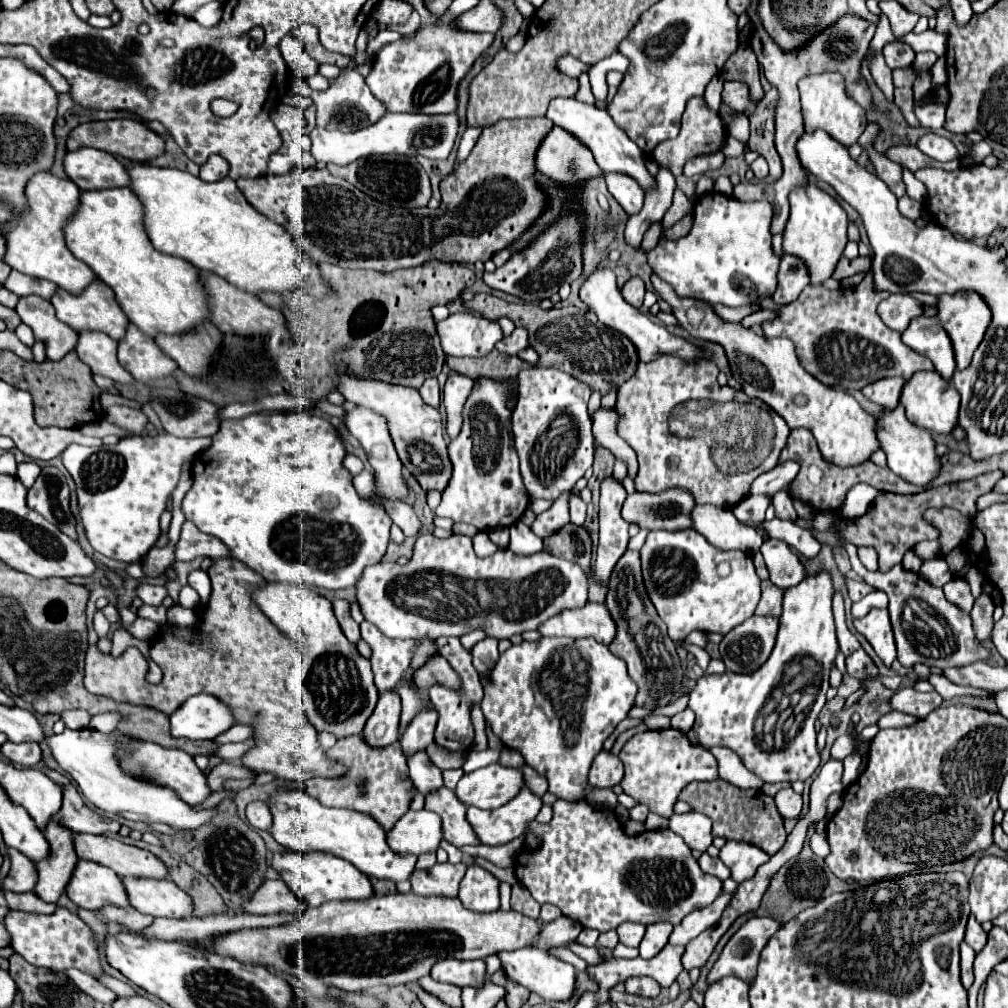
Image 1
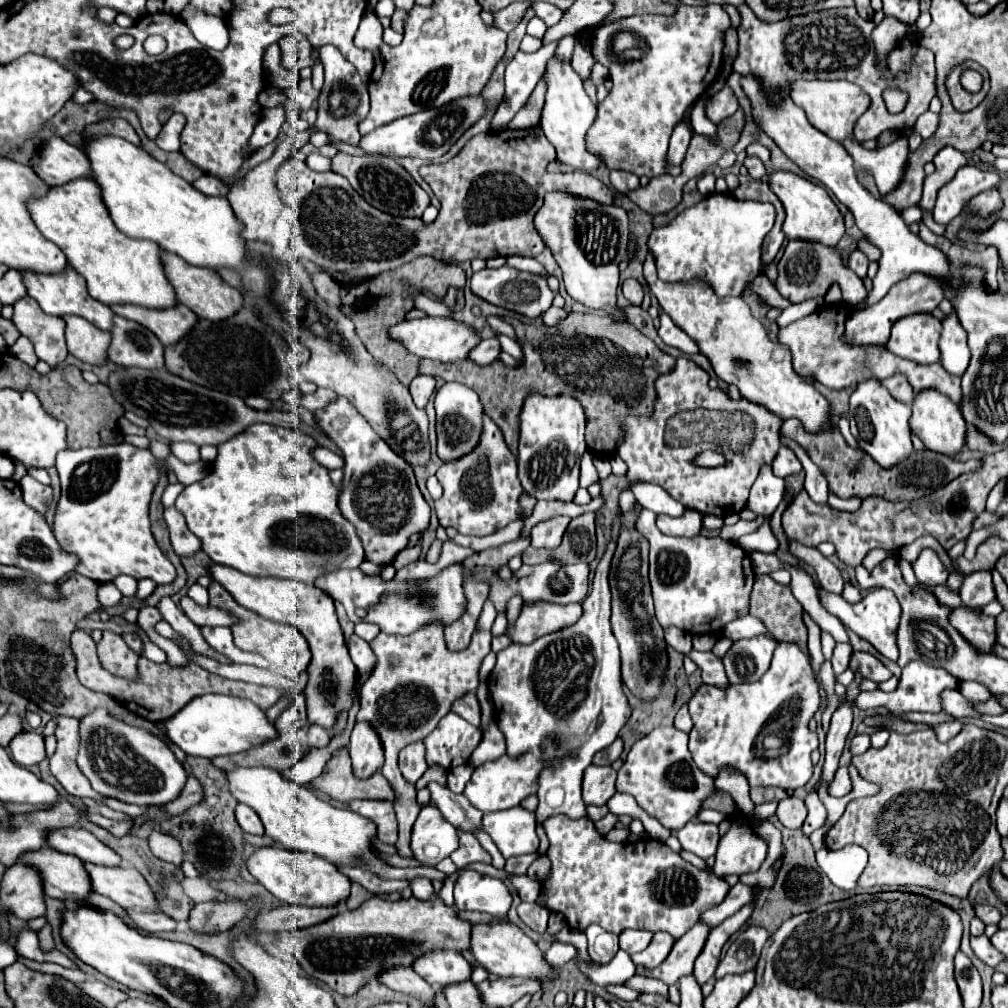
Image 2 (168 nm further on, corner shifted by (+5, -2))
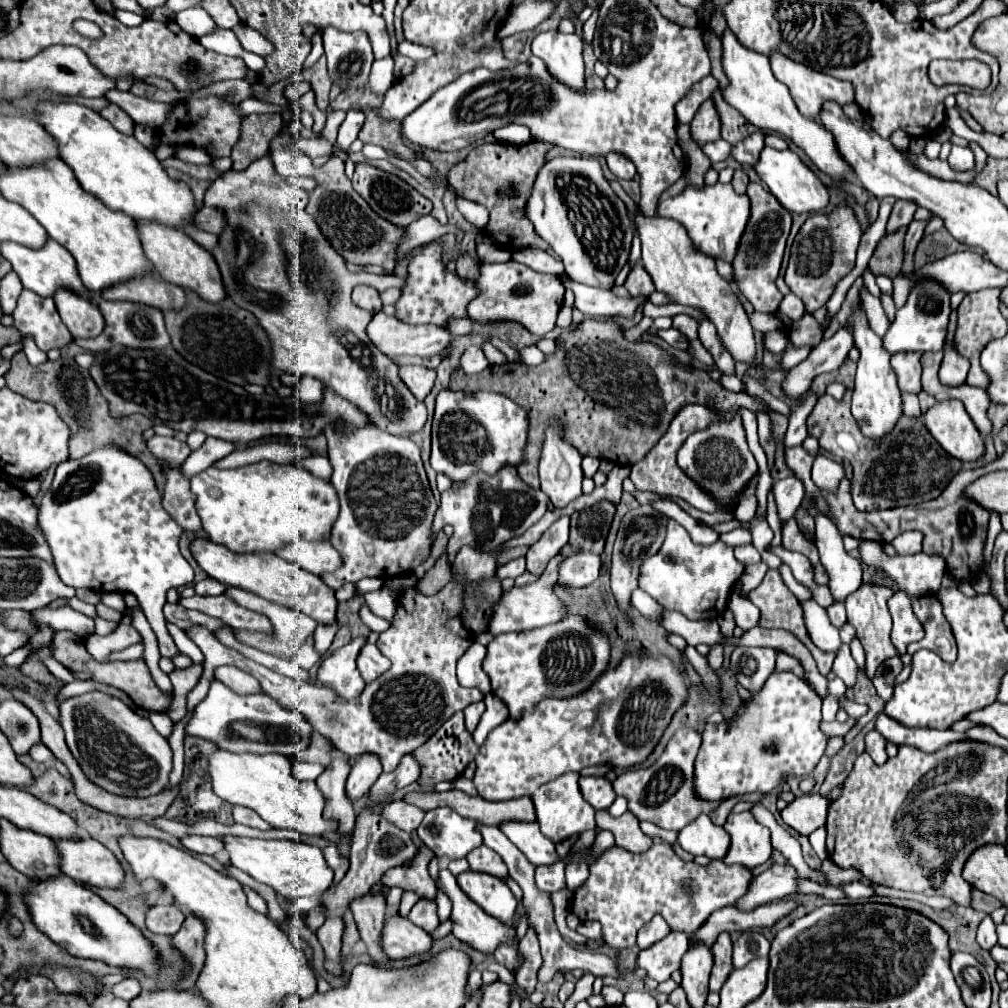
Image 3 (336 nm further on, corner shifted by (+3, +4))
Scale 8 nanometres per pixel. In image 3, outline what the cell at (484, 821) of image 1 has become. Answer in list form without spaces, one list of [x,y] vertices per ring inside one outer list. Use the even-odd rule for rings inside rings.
[[[508,822],[500,826],[506,838],[520,850],[534,866],[546,866],[558,862],[558,852],[554,842],[544,836],[538,828],[538,822]]]

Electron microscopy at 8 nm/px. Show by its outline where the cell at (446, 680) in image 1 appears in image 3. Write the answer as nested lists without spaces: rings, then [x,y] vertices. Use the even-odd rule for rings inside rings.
[[[474,702],[474,704],[466,706],[464,716],[466,716],[466,730],[468,730],[468,732],[474,732],[474,730],[476,730],[482,712],[484,712],[484,702]]]

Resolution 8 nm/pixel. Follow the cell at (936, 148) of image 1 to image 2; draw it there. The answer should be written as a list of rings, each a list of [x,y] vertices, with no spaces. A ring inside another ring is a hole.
[[[946,146],[946,148],[942,148],[934,156],[932,162],[936,164],[936,172],[932,176],[926,176],[926,180],[924,180],[924,194],[922,194],[922,200],[920,200],[922,206],[928,208],[928,210],[934,208],[934,200],[936,200],[938,188],[942,188],[942,184],[950,182],[954,178],[954,174],[958,172],[958,168],[964,166],[968,160],[956,148]]]

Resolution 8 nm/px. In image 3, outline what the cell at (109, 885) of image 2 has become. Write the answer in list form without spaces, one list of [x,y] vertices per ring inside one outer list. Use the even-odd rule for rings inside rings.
[[[84,836],[78,840],[56,840],[56,850],[60,858],[60,870],[72,880],[96,888],[118,888],[124,884],[124,870],[116,856],[94,842],[94,838]]]

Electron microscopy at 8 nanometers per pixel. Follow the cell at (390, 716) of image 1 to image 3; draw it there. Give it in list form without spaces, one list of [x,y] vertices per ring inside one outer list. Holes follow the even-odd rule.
[[[362,754],[362,758],[356,758],[356,764],[350,770],[348,782],[346,782],[346,796],[354,802],[362,798],[372,784],[382,774],[382,764],[378,758],[370,758],[370,754]]]

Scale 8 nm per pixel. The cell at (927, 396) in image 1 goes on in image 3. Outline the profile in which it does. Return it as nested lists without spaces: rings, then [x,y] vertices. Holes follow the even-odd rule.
[[[938,402],[924,414],[928,430],[940,446],[962,462],[976,462],[984,456],[984,438],[960,402]]]

